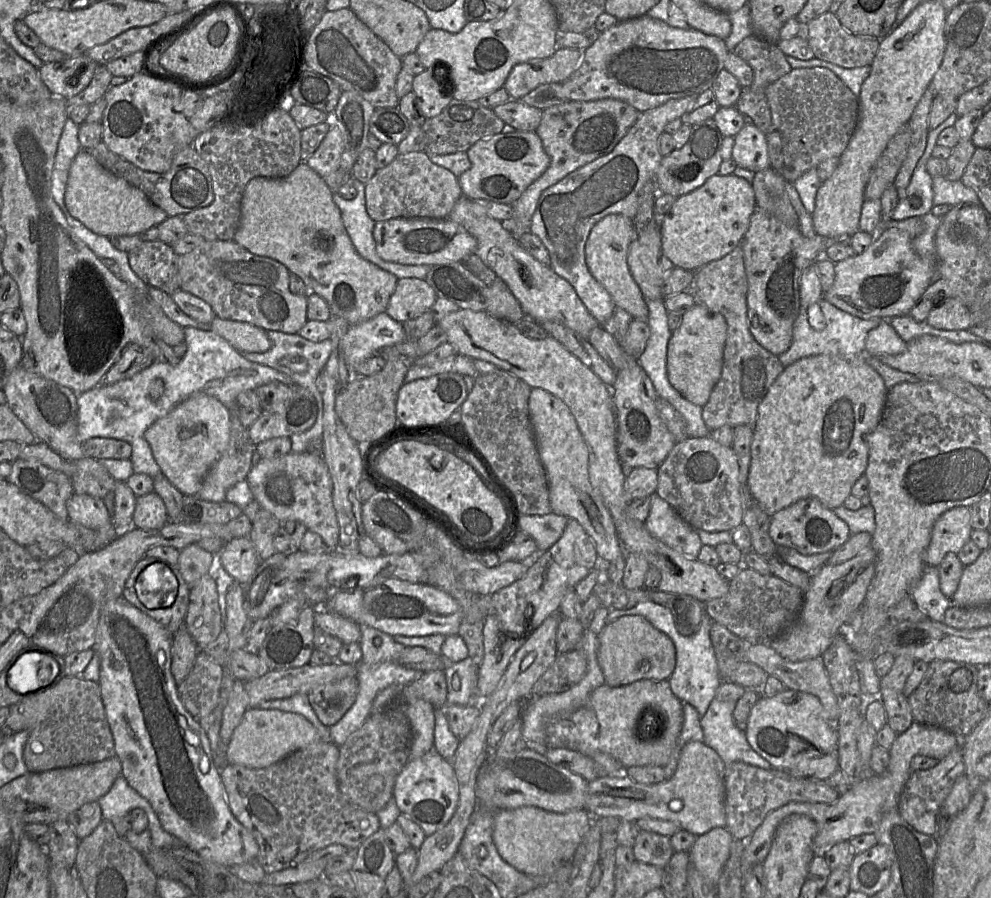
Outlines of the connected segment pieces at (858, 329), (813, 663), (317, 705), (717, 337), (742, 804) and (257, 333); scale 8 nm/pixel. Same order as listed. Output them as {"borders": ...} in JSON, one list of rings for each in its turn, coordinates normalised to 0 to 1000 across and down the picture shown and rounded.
{"borders":[[[[830,331],[823,337],[807,345],[799,365],[797,386],[785,396],[788,405],[793,409],[807,399],[826,394],[873,394],[875,372],[890,359],[889,354],[870,355],[854,349]]],[[[754,716],[751,736],[764,739],[776,752],[780,752],[788,757],[794,767],[814,771],[824,775],[828,781],[835,801],[839,800],[844,811],[844,803],[847,798],[846,781],[840,768],[828,731],[807,736],[798,736],[786,729],[776,717]]],[[[351,754],[321,765],[310,776],[325,806],[334,810],[354,788],[360,772],[360,754]]],[[[706,337],[700,339],[687,351],[686,362],[677,371],[673,385],[673,420],[678,431],[701,451],[708,453],[712,450],[727,421],[733,374],[734,360],[731,352]]],[[[752,849],[732,850],[733,920],[741,934],[754,935],[773,909],[792,895],[802,893],[841,894],[848,884],[827,867],[797,863],[794,859],[770,856]]],[[[218,352],[212,360],[212,367],[229,379],[242,393],[264,393],[274,385],[268,367],[249,359],[228,356]]]]}

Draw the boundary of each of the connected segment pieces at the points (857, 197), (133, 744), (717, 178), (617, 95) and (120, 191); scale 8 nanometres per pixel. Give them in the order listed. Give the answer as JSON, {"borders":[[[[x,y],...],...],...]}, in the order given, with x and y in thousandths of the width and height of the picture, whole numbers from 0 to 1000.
{"borders":[[[[945,1],[927,4],[902,33],[888,43],[879,81],[869,96],[866,136],[840,195],[828,205],[819,241],[824,262],[856,266],[867,257],[872,214],[878,193],[897,156],[918,134],[920,126],[950,73],[955,53],[956,12]]],[[[124,665],[109,669],[102,679],[94,723],[101,731],[100,762],[108,803],[115,823],[116,842],[123,851],[122,864],[127,867],[134,879],[150,892],[166,925],[179,932],[184,938],[185,942],[198,949],[204,955],[234,967],[238,963],[243,963],[259,957],[261,942],[253,927],[238,912],[232,902],[223,867],[223,856],[217,852],[208,813],[203,808],[200,801],[188,791],[183,782],[180,762],[173,747],[175,709],[176,705],[172,704],[163,695],[156,692],[139,676],[128,670]]],[[[741,194],[719,195],[706,208],[684,219],[676,234],[665,242],[668,280],[681,297],[702,302],[749,271],[762,233],[758,204]]],[[[651,16],[624,23],[616,31],[604,36],[595,50],[588,56],[582,77],[567,91],[569,104],[575,112],[623,110],[639,118],[647,126],[675,111],[704,106],[713,99],[718,99],[723,86],[732,73],[735,59],[731,43],[699,31],[679,30]]],[[[82,166],[72,183],[66,227],[75,243],[96,261],[107,264],[141,262],[170,242],[144,213],[107,189],[85,166]]]]}

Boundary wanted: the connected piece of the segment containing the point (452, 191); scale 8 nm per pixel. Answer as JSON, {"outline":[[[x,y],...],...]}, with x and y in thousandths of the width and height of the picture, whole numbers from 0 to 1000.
{"outline":[[[427,168],[403,170],[368,205],[369,234],[378,247],[396,243],[450,244],[466,217],[462,197],[437,182]]]}

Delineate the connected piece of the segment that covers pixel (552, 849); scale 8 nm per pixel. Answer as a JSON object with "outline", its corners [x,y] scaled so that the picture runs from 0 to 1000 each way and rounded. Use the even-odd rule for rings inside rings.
{"outline":[[[529,898],[499,904],[496,932],[505,953],[523,970],[556,974],[577,957],[595,918],[596,908],[591,901],[562,905]]]}

